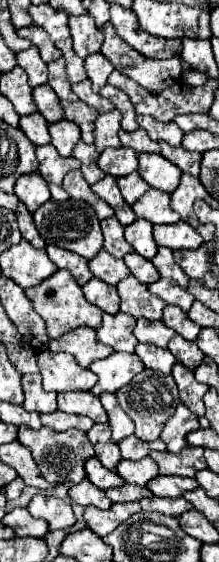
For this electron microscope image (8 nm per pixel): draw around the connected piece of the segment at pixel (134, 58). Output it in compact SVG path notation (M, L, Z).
M110 22L102 26L104 42L102 42L102 54L112 62L112 66L130 76L134 82L138 82L148 92L162 92L170 88L170 84L178 82L182 76L182 58L166 58L166 60L150 60L142 56L140 52L132 50L122 38L116 36L116 30Z

